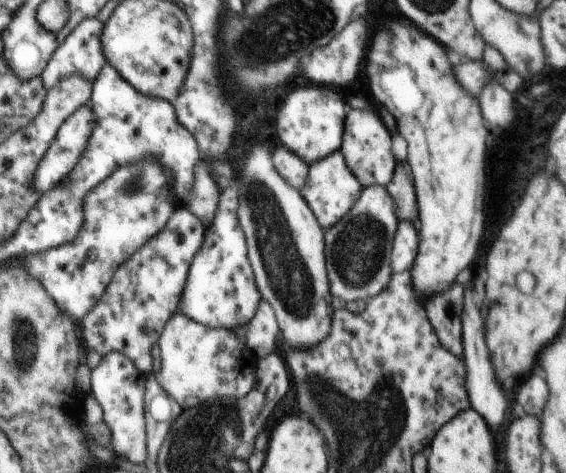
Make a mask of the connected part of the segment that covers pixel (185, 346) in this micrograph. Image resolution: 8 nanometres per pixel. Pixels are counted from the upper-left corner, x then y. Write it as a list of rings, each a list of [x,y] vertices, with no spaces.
[[[175,313],[165,324],[158,345],[161,346],[162,363],[155,378],[167,390],[167,394],[179,402],[179,406],[183,410],[217,397],[244,397],[255,386],[255,369],[259,358],[251,353],[246,342],[236,336],[232,330],[209,328],[209,326],[203,326],[203,324],[189,320],[181,313]]]

